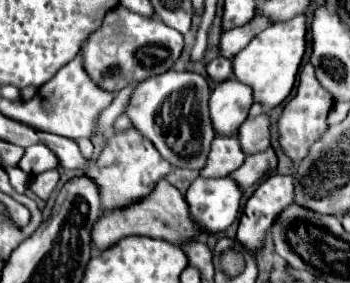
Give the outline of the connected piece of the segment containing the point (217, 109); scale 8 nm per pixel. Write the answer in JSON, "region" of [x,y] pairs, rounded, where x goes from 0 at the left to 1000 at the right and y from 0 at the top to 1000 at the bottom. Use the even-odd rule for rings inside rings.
{"region":[[[640,283],[600,325],[594,375],[617,473],[669,481],[686,438],[703,424],[709,382],[720,375],[720,318],[680,283]]]}

